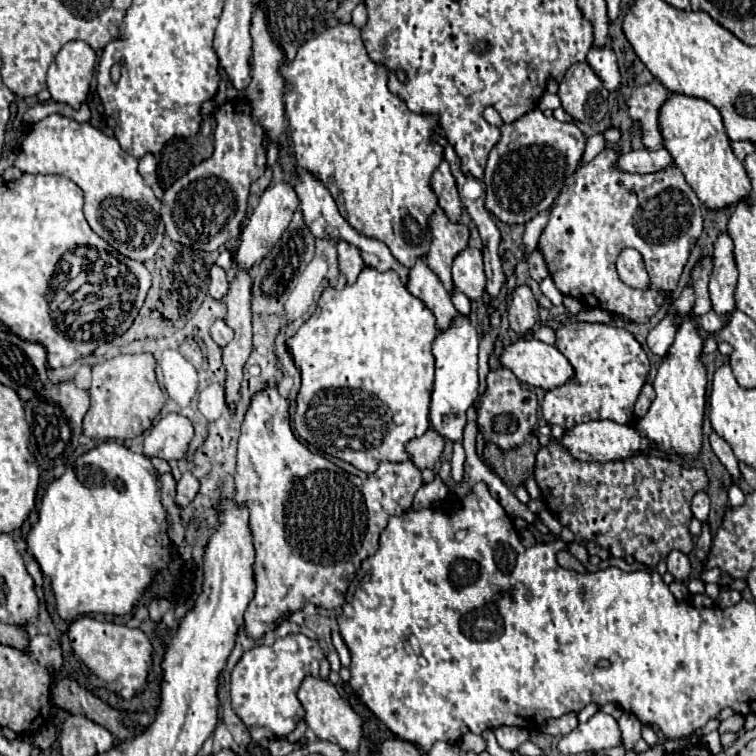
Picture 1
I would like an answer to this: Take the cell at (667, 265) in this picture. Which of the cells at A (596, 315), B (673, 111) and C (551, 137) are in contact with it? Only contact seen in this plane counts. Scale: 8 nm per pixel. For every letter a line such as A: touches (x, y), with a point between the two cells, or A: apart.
A: touches (601, 309)
B: touches (689, 184)
C: touches (563, 185)

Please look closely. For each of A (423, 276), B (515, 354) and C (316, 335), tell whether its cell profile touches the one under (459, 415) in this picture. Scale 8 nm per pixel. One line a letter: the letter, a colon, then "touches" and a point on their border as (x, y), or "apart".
A: touches (449, 322)
B: apart
C: touches (433, 378)

